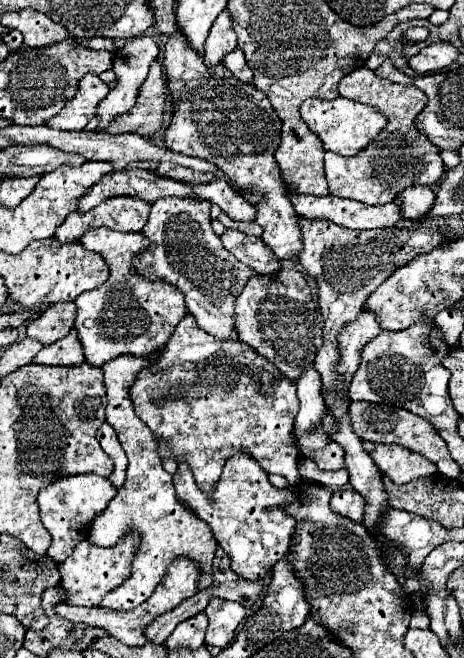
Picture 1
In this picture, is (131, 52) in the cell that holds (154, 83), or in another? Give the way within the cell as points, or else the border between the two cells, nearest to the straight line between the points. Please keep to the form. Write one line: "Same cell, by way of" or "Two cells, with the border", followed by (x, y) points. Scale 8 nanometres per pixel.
Two cells, with the border (105, 131), (105, 128), (115, 119), (115, 116), (124, 114), (133, 108), (139, 88), (148, 76), (151, 64), (157, 59)

